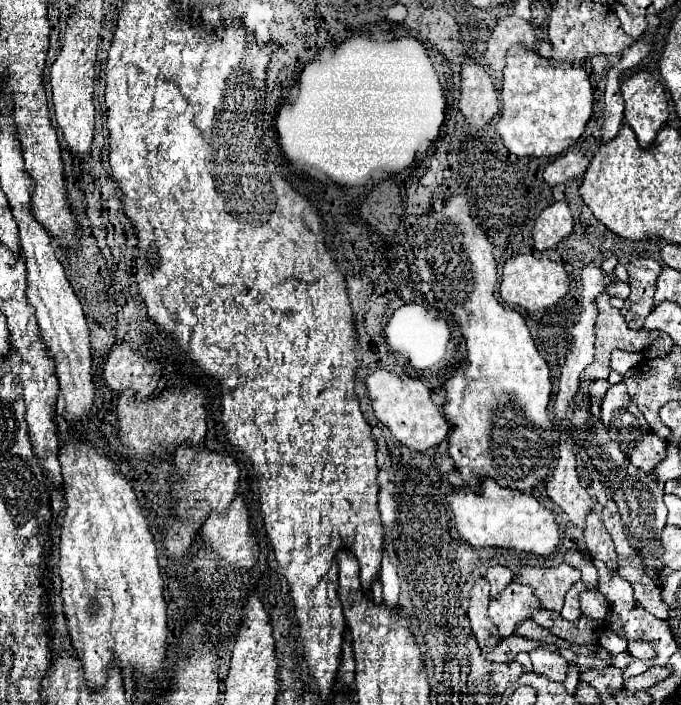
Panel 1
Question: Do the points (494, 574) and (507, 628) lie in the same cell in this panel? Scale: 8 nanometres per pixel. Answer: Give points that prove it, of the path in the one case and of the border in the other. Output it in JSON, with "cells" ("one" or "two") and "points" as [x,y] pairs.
{"cells":"two","points":[[491,599],[500,597],[500,594],[502,594],[502,592],[507,588],[507,585],[510,585],[513,581],[516,580]]}

